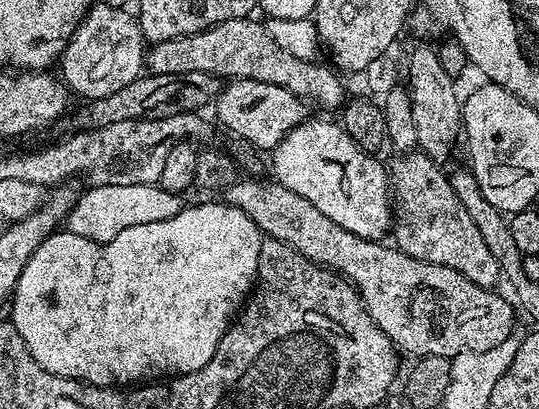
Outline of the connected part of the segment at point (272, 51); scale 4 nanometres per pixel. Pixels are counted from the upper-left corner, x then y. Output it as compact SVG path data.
M234 17L193 35L154 42L145 53L146 68L157 75L185 75L189 71L201 71L220 79L257 79L261 83L285 87L285 91L293 91L293 95L302 101L316 101L323 109L338 110L345 101L343 81L338 77L340 74L330 64L319 65L318 60L297 59L297 55L281 51L273 35L269 35L266 24L255 20Z

